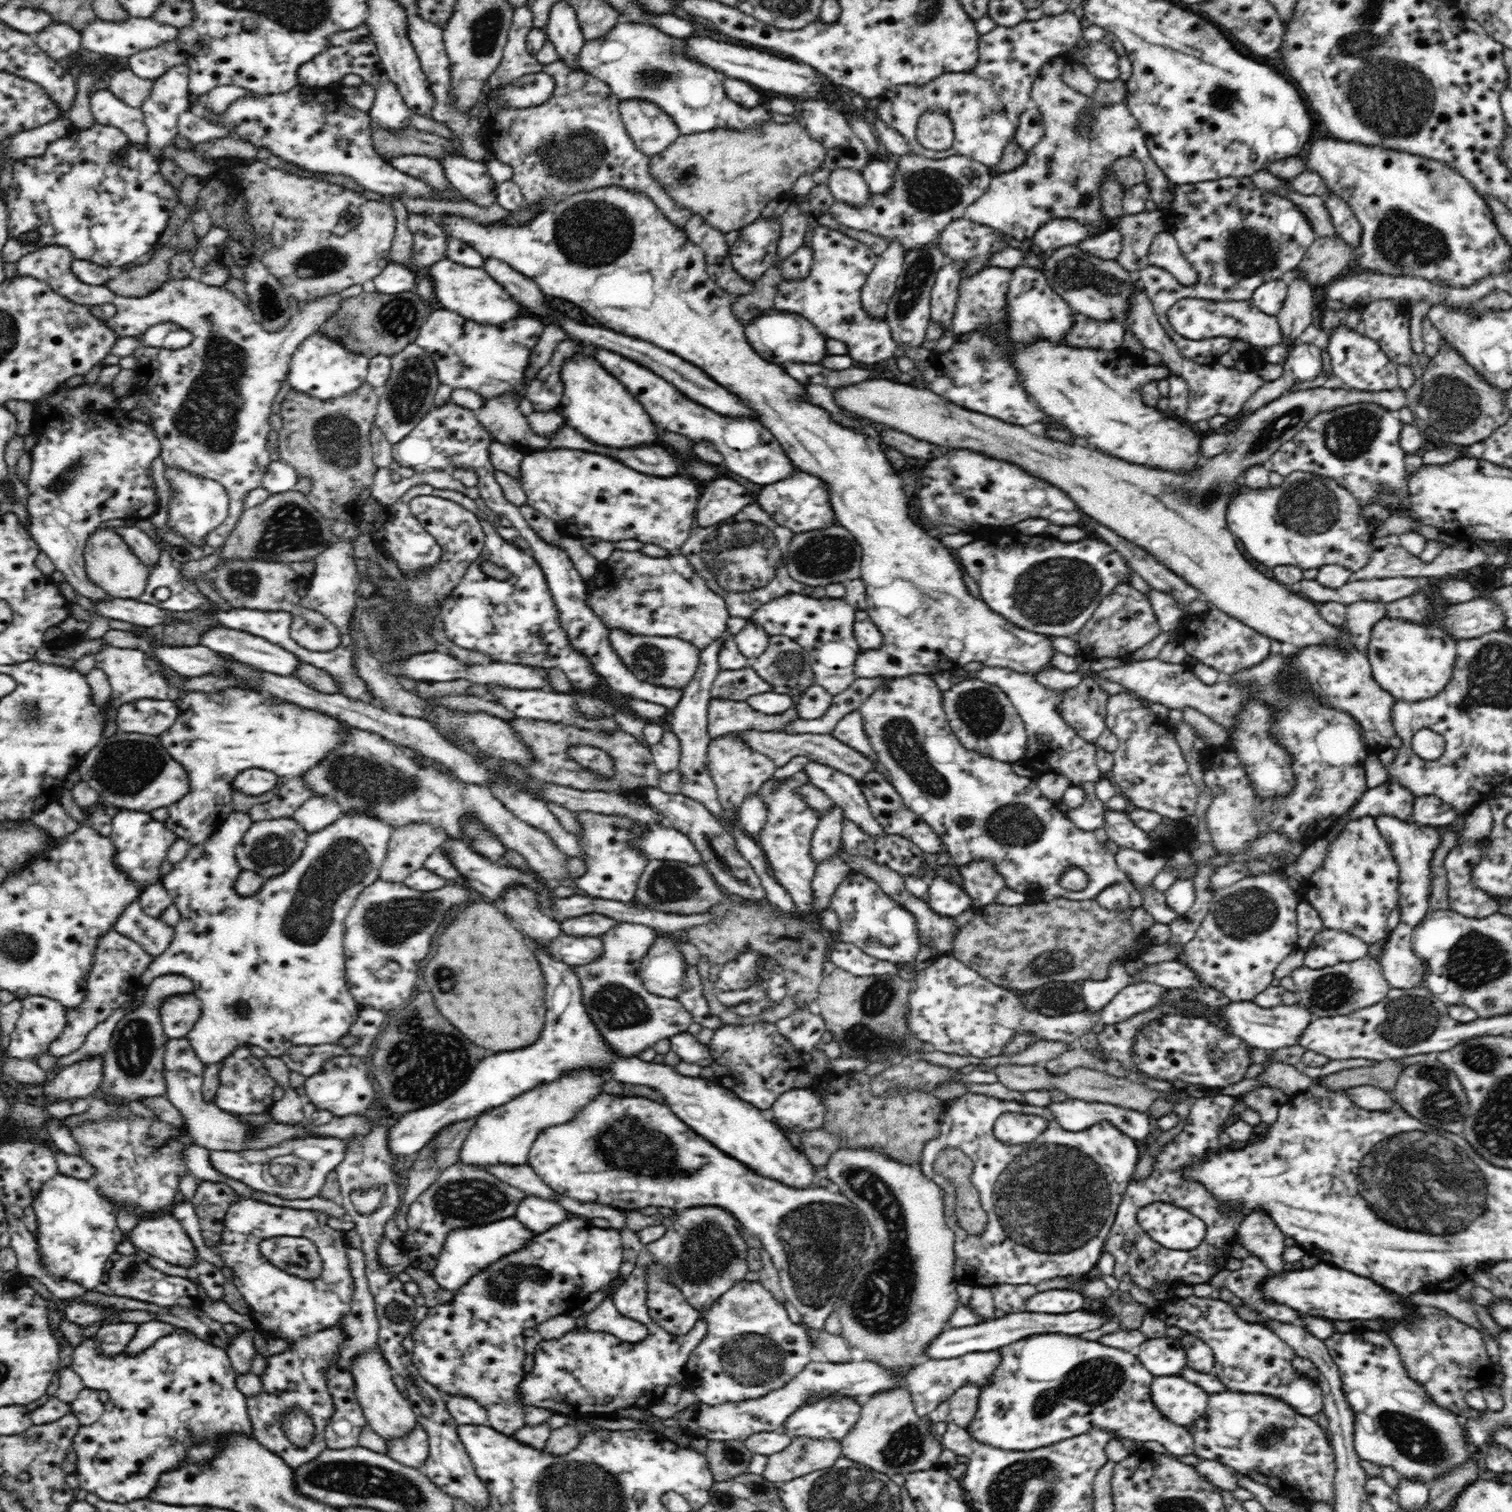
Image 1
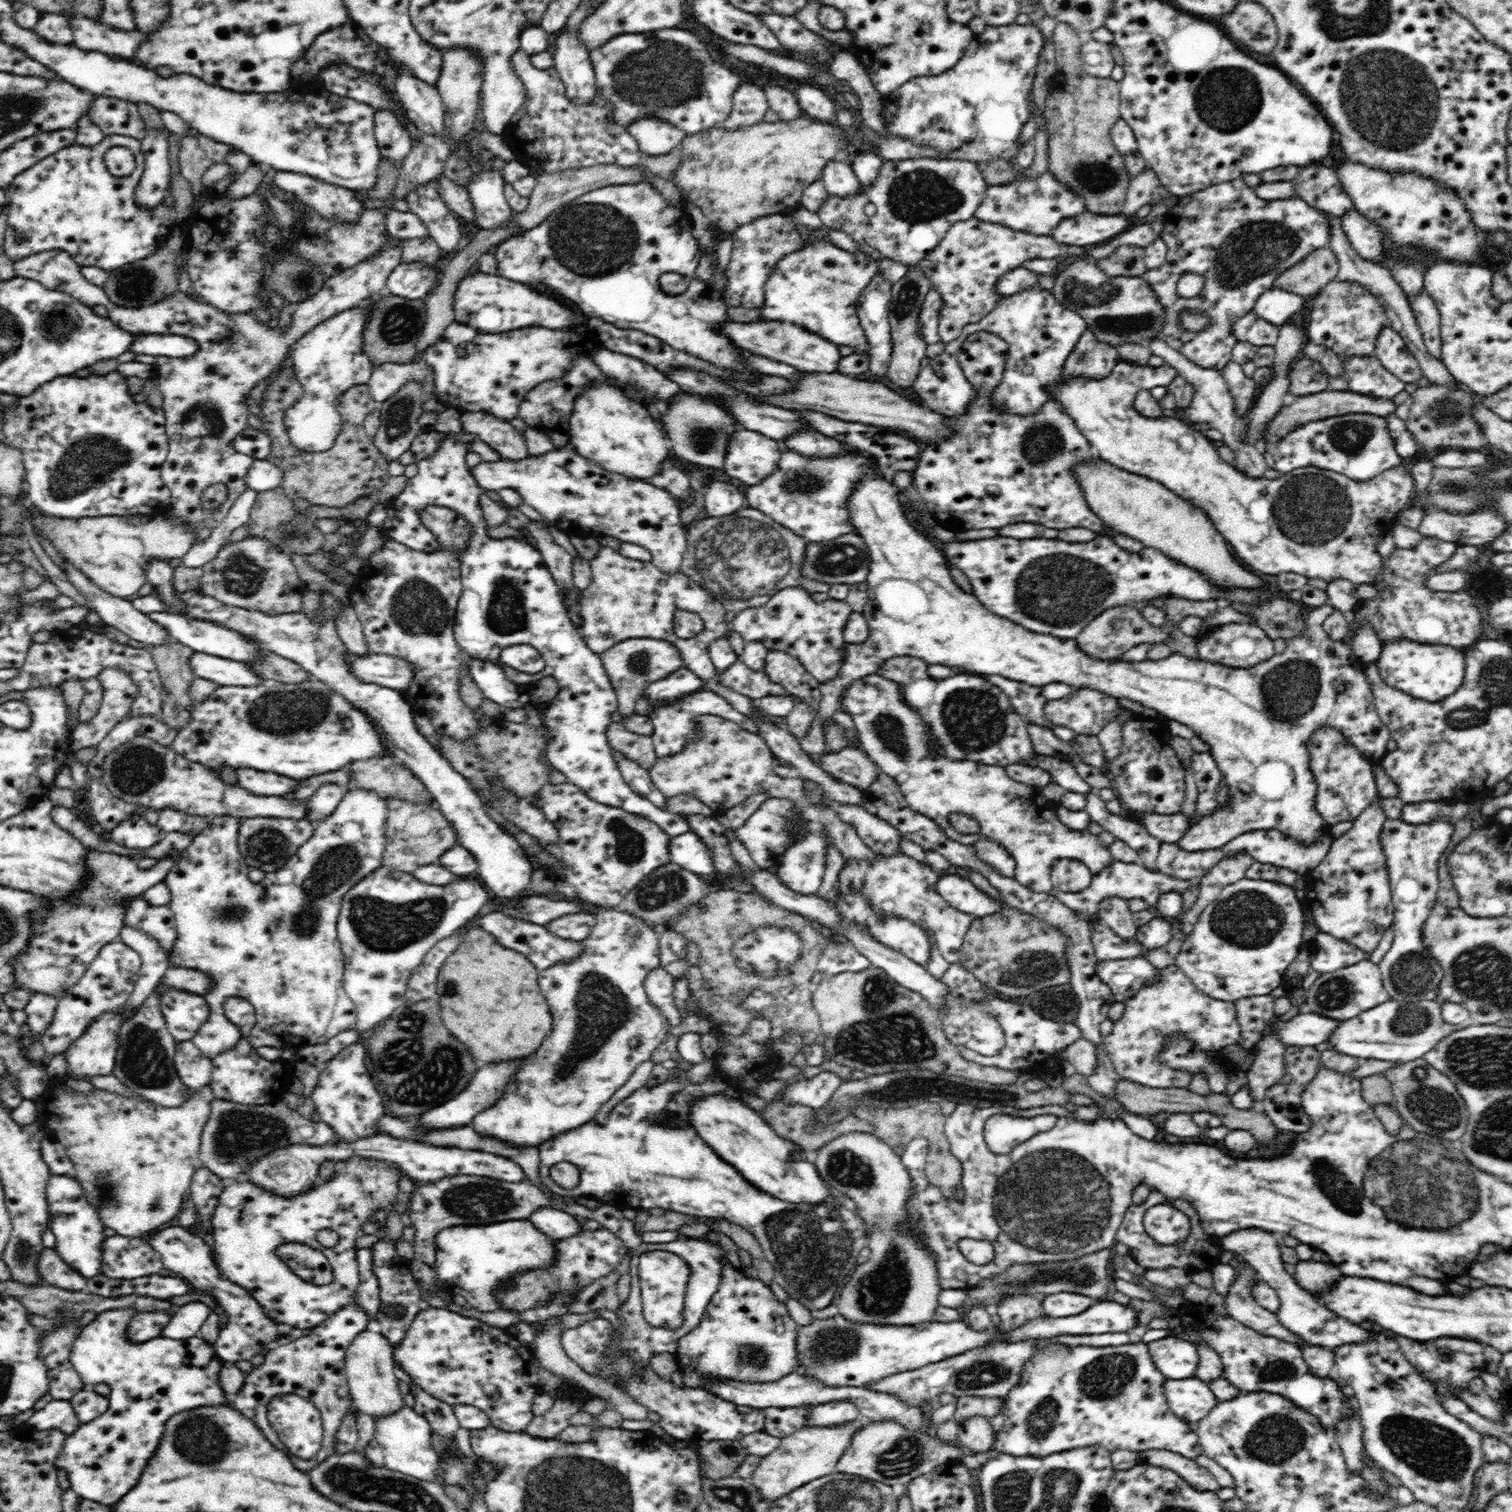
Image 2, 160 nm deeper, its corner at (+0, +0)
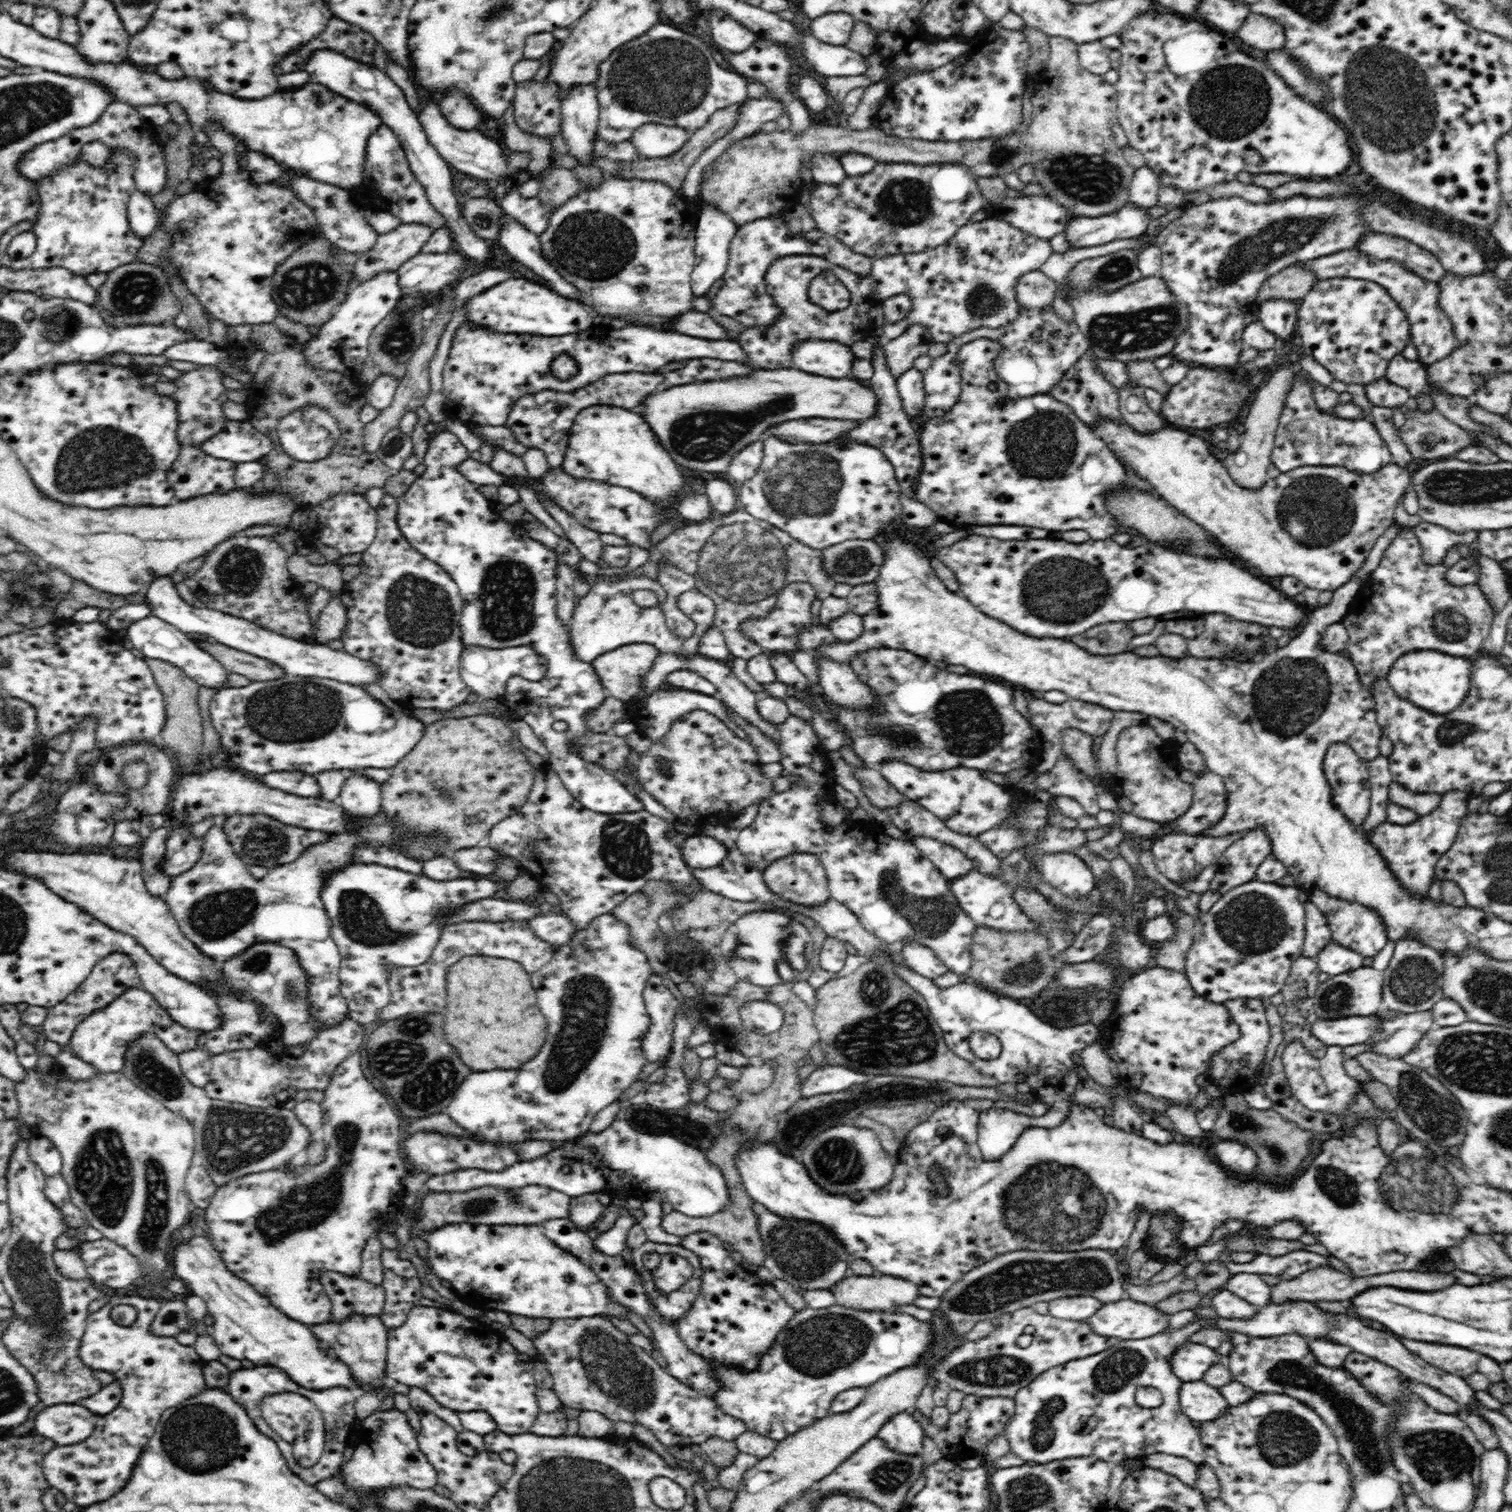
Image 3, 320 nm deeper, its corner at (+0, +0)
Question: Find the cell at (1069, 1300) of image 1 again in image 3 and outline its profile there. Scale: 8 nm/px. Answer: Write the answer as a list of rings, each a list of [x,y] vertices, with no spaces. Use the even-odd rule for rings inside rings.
[[[1093,1296],[1064,1297],[1048,1303],[1049,1314],[1062,1320],[1088,1320],[1100,1310],[1104,1302]]]

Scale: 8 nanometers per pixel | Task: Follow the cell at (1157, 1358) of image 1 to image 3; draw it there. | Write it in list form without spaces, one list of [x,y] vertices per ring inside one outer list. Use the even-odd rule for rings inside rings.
[[[1186,1343],[1176,1349],[1169,1362],[1172,1373],[1180,1380],[1194,1382],[1204,1378],[1212,1365],[1226,1364],[1226,1358],[1203,1344]]]

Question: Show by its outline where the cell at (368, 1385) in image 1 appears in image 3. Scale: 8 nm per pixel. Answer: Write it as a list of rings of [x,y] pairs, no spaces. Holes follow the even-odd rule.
[[[350,1314],[344,1320],[327,1321],[310,1326],[313,1335],[322,1340],[332,1352],[349,1366],[354,1379],[360,1380],[364,1389],[371,1388],[374,1380],[386,1376],[386,1346],[388,1342],[387,1326],[378,1314]]]

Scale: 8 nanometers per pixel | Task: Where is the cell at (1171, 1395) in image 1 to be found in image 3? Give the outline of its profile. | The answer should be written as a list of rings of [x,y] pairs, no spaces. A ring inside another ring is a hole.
[[[1203,1378],[1182,1384],[1180,1407],[1187,1418],[1201,1424],[1218,1420],[1230,1410],[1220,1390],[1209,1386]]]

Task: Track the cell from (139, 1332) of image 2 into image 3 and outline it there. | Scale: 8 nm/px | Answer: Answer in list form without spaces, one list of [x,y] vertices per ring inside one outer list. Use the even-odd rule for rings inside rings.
[[[177,1297],[162,1301],[161,1309],[151,1324],[151,1331],[171,1337],[184,1331],[196,1336],[210,1335],[210,1327],[202,1320],[192,1320],[188,1316],[188,1307],[184,1299]]]

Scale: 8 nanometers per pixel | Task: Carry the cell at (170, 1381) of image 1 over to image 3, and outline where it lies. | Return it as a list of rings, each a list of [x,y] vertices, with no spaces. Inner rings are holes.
[[[110,1294],[106,1303],[98,1311],[89,1313],[87,1316],[87,1325],[79,1350],[80,1358],[92,1370],[101,1368],[112,1373],[122,1385],[124,1396],[116,1410],[97,1418],[96,1428],[86,1442],[80,1442],[74,1446],[57,1446],[44,1456],[42,1468],[48,1486],[56,1488],[67,1501],[74,1502],[77,1506],[85,1508],[108,1500],[116,1492],[120,1492],[128,1484],[140,1454],[155,1433],[161,1415],[167,1409],[176,1407],[182,1401],[189,1400],[207,1390],[202,1370],[208,1362],[196,1354],[194,1347],[180,1344],[176,1337],[154,1334],[151,1331],[151,1324],[161,1309],[161,1304],[160,1300],[151,1298]],[[118,1304],[130,1304],[138,1310],[138,1317],[132,1325],[118,1325],[110,1317],[110,1310]]]

